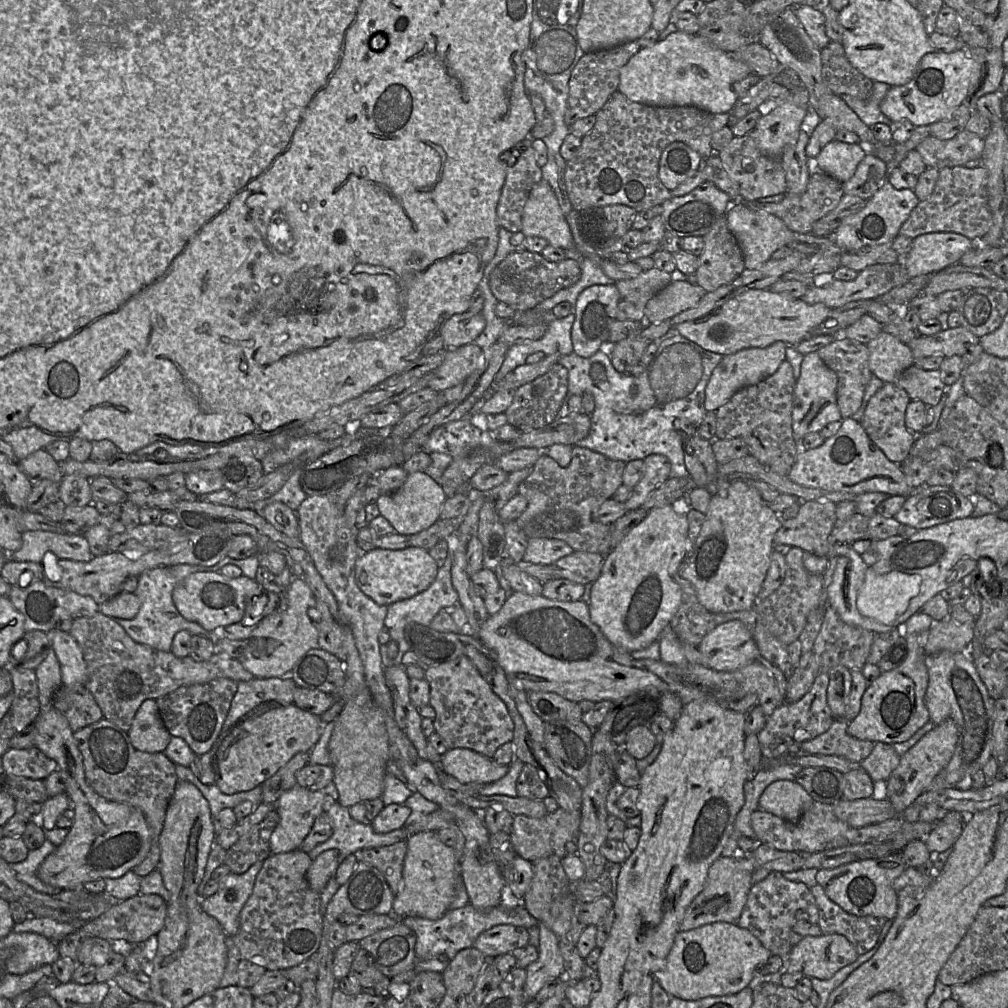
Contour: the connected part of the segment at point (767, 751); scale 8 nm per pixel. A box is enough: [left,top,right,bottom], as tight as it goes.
[758,671,835,760]

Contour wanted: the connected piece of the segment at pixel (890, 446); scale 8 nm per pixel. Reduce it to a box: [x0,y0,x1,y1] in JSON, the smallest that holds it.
[861,382,916,465]

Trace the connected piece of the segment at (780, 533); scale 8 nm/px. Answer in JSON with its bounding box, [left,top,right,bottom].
[774,500,836,557]

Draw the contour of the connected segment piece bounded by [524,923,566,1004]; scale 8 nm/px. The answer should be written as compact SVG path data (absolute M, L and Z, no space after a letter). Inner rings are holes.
M538 923L540 932L538 959L527 966L527 978L524 986L525 1004L533 1001L544 984L552 979L564 978L566 970L554 932Z

